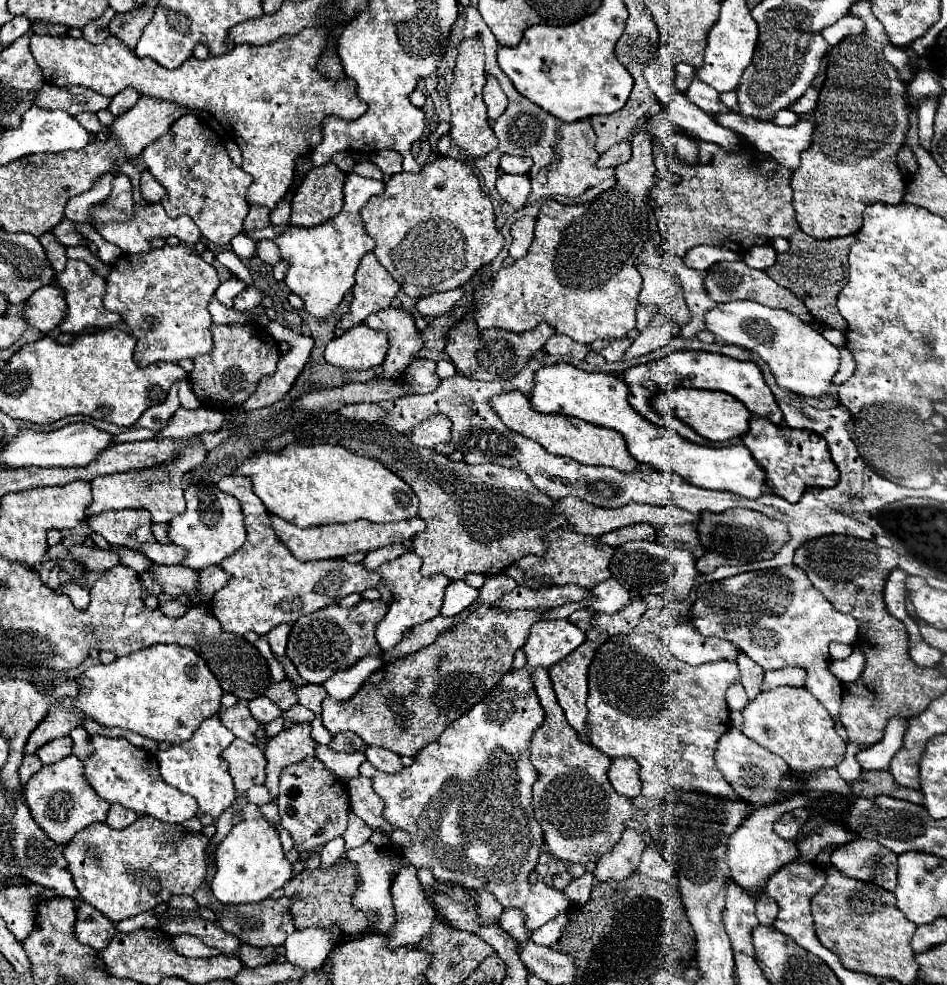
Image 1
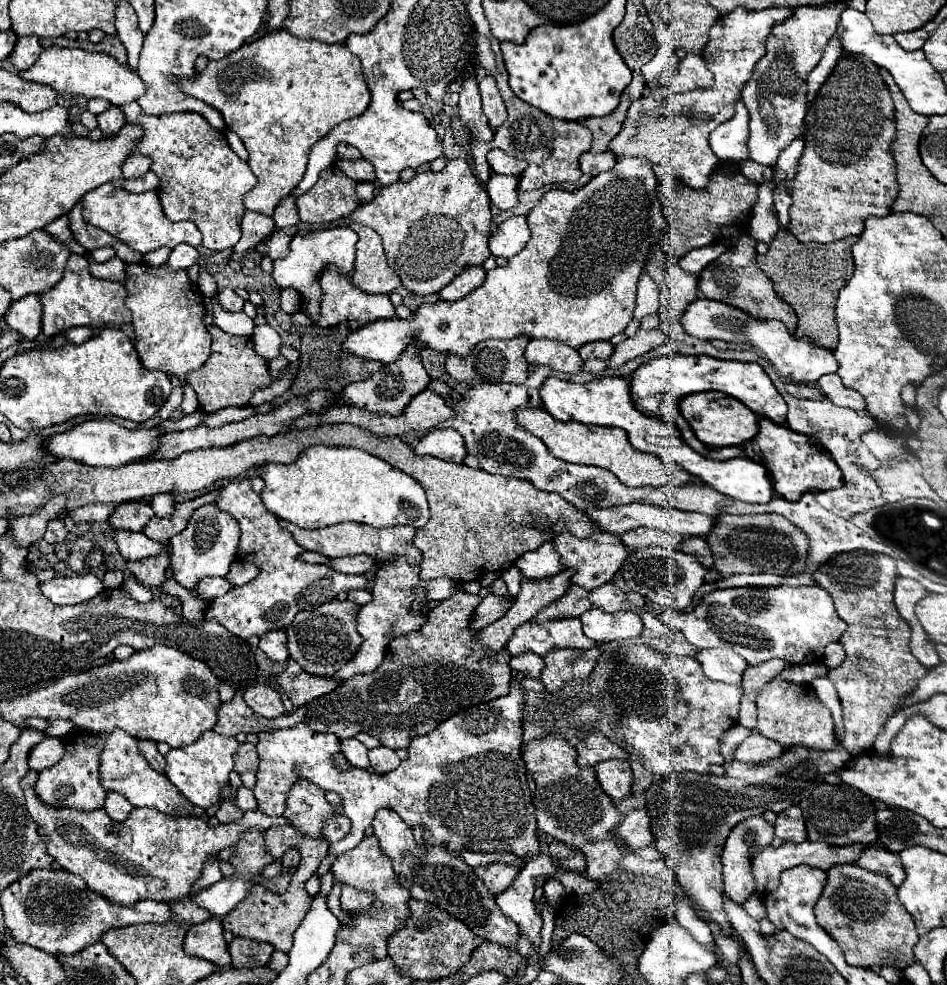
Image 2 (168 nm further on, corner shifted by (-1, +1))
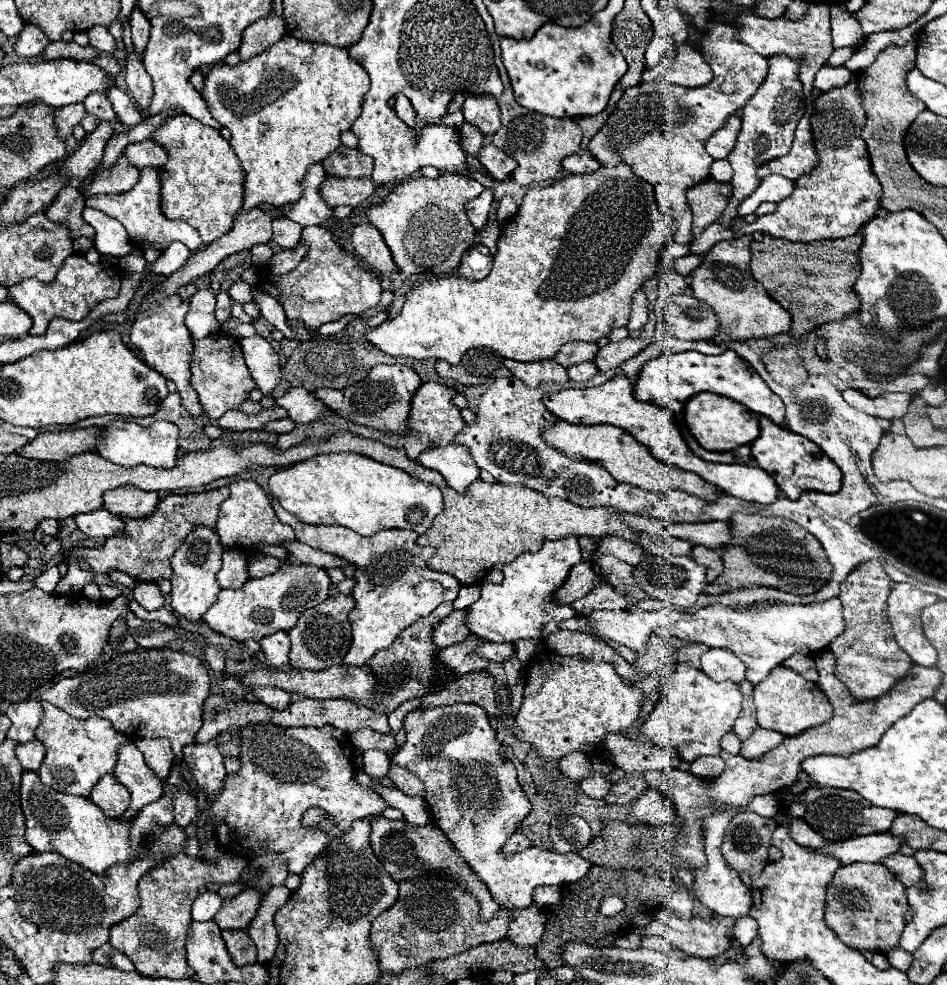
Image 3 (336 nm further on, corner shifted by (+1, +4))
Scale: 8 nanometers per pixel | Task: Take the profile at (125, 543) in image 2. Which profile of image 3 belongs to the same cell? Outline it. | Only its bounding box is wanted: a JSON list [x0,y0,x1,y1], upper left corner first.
[76,507,126,537]

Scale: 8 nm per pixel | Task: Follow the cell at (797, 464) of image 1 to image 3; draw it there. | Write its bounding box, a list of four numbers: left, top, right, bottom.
[750,417,842,499]

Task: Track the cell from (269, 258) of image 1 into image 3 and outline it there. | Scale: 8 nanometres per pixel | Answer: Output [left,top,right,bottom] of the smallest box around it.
[272,217,302,249]

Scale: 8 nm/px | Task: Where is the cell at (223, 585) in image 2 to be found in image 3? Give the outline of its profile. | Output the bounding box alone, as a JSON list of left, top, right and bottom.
[216,549,248,589]

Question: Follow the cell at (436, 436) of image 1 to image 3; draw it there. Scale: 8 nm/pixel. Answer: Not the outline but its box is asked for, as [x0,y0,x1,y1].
[418,443,478,493]

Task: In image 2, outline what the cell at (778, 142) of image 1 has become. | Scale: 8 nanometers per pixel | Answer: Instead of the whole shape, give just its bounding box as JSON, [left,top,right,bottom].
[608,6,794,190]

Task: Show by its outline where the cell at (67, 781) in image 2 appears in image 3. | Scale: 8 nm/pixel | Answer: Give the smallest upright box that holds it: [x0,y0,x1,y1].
[36,703,128,797]

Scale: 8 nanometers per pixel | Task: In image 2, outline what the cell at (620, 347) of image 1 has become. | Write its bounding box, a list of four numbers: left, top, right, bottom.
[578,342,614,360]

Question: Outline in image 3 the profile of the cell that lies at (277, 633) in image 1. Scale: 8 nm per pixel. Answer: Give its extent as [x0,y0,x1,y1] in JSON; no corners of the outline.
[260,631,290,669]

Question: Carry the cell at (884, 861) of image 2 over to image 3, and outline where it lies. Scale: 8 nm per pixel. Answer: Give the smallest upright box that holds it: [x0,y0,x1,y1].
[880,853,924,887]

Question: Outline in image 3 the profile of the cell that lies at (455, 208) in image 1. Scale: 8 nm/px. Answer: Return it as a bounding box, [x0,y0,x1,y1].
[368,173,484,277]

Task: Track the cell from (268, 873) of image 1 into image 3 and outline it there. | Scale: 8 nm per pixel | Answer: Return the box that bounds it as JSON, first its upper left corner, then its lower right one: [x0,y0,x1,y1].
[192,891,224,921]

